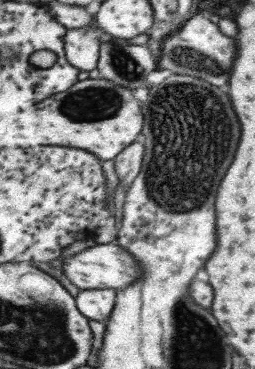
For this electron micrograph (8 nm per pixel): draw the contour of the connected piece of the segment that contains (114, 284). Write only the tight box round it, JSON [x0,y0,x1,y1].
[62,242,141,291]

